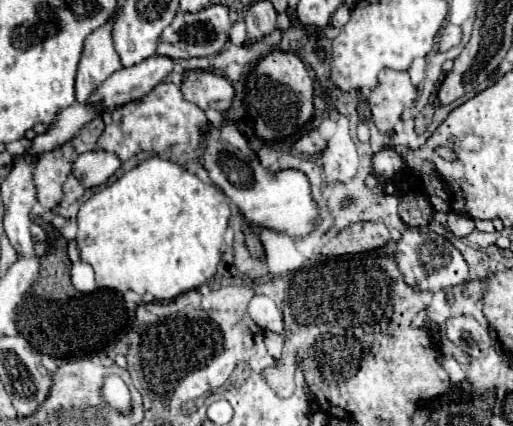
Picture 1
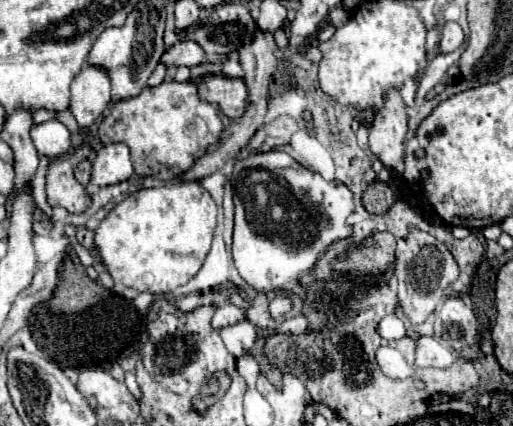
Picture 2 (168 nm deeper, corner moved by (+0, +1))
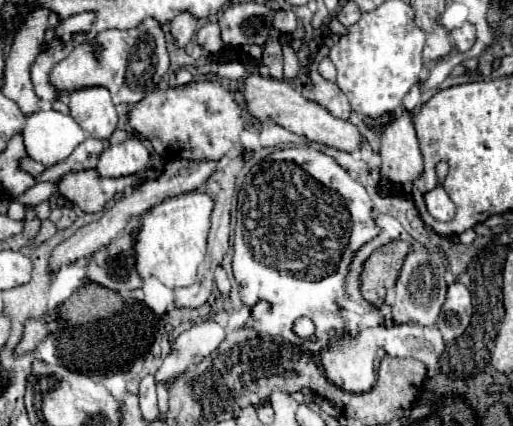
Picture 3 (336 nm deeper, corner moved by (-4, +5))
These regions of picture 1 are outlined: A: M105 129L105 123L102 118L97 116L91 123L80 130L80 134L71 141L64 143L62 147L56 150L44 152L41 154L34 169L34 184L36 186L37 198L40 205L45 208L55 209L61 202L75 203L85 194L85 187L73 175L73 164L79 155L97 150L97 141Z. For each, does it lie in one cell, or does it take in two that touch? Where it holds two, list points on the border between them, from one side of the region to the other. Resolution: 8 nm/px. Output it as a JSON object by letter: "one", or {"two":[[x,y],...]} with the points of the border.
{"A":{"two":[[72,174],[64,180],[62,186],[63,201]]}}

